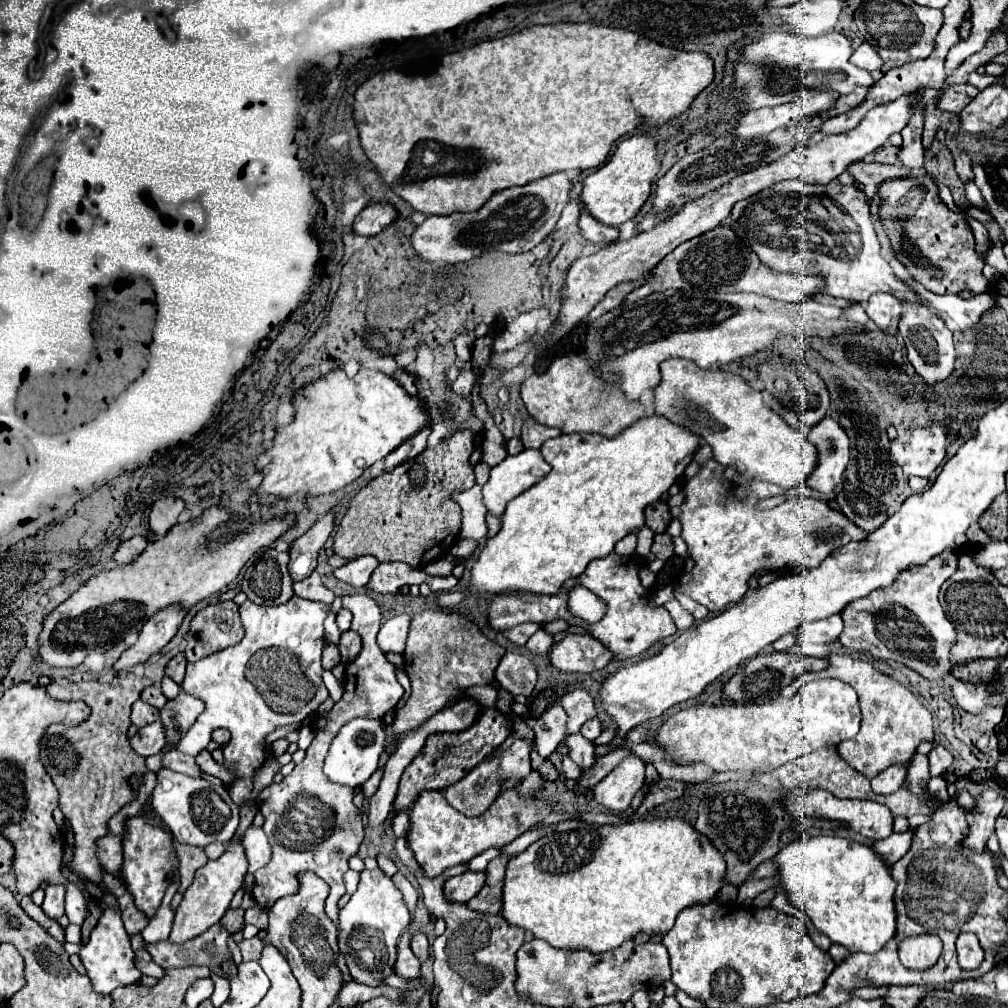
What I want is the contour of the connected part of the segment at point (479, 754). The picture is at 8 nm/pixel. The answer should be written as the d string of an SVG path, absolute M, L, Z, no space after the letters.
M487 708L481 712L477 722L463 732L443 732L443 734L431 734L423 746L423 750L413 758L413 762L405 768L401 782L399 782L399 792L393 804L393 814L401 810L409 810L415 804L415 798L423 790L445 790L451 784L459 782L469 770L473 770L479 762L483 762L493 750L497 750L503 740L511 736L511 722L507 716L503 716L495 708Z

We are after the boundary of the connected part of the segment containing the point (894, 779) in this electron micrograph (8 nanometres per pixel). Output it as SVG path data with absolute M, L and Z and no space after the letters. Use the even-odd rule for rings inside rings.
M905 762L905 764L895 764L895 766L887 768L885 772L881 772L879 776L875 776L875 778L871 780L873 790L879 792L879 794L891 794L891 792L899 790L901 784L905 782L907 766L909 766L909 762Z

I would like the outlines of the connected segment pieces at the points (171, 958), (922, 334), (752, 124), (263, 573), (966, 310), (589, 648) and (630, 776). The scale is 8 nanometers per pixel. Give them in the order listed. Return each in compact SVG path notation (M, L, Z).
M215 924L211 930L199 934L199 938L191 938L191 942L183 942L183 946L175 946L175 942L165 940L165 942L155 942L155 944L145 944L147 952L155 958L155 962L169 970L169 968L183 968L191 964L205 964L209 968L221 966L223 960L231 958L231 952L227 948L227 938L229 932L221 926Z
M903 304L903 318L899 322L899 332L905 338L905 346L907 346L907 356L911 366L915 368L915 372L923 378L923 382L927 386L933 386L941 380L947 380L949 374L955 368L955 346L953 346L953 338L949 328L943 324L943 320L939 316L935 316L935 310L931 306L923 306L923 304Z
M793 102L775 106L775 108L759 108L745 114L739 124L733 128L733 138L755 138L773 132L775 128L785 128L793 124Z
M267 548L243 574L241 592L257 606L281 606L293 596L293 582L287 570L289 554Z
M909 280L907 282L921 298L929 298L931 306L941 312L947 314L957 326L959 330L971 330L981 318L983 314L995 304L995 296L993 294L981 294L981 296L973 296L969 300L961 298L959 294L947 294L947 296L937 296L933 292L929 292L927 288L923 288L919 282Z
M567 634L559 644L551 646L551 664L561 672L591 674L605 668L611 658L611 650L589 634Z
M627 756L619 762L595 788L595 800L613 812L623 812L631 806L633 796L645 782L645 762L637 756Z

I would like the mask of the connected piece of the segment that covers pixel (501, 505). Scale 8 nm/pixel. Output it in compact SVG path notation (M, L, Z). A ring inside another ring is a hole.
M523 450L517 456L507 456L501 464L491 468L491 476L483 486L487 512L501 518L507 502L543 480L549 470L551 466L543 460L539 450Z

